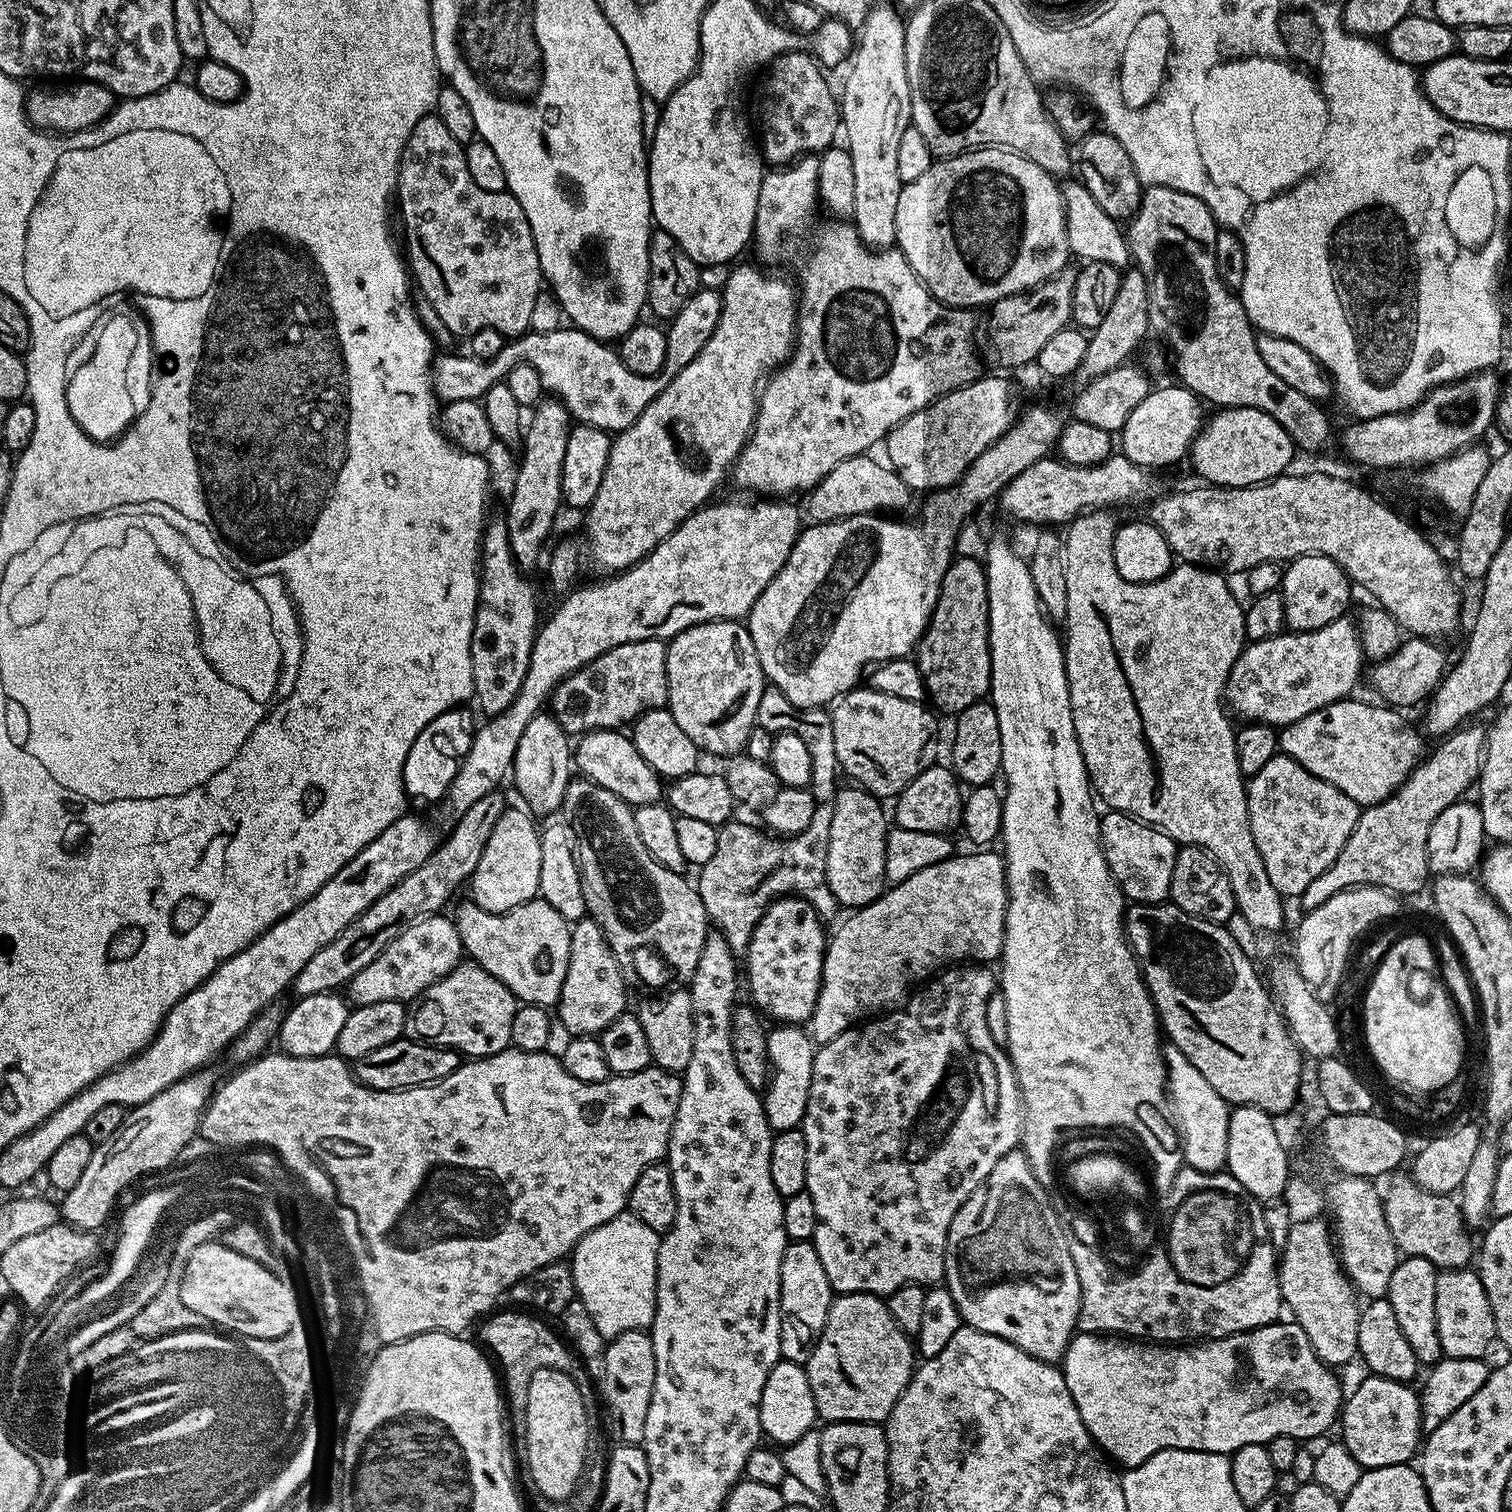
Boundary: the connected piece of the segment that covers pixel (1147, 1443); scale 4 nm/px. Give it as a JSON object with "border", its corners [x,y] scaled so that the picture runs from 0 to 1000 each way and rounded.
{"border":[[[845,874],[830,878],[828,881],[819,881],[812,884],[810,886],[800,886],[791,888],[788,890],[771,890],[767,888],[755,888],[751,885],[733,885],[730,882],[712,882],[706,888],[702,900],[702,907],[705,911],[705,917],[710,925],[710,930],[713,930],[713,935],[716,935],[716,940],[718,940],[720,947],[728,958],[739,969],[743,968],[744,972],[752,971],[758,964],[766,962],[770,958],[779,959],[790,959],[790,960],[808,960],[814,962],[821,956],[827,955],[839,956],[843,951],[853,950],[856,952],[863,954],[870,949],[874,949],[884,941],[888,933],[888,927],[890,925],[890,919],[886,919],[886,913],[882,905],[874,901],[872,896],[866,890],[864,882],[856,874]]]}

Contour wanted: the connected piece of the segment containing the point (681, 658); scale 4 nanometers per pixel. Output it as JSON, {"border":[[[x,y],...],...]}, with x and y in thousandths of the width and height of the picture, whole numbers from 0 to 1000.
{"border":[[[468,410],[466,413],[456,414],[453,418],[449,418],[440,426],[440,448],[442,449],[441,469],[446,478],[456,485],[461,495],[466,498],[472,497],[477,501],[485,501],[492,497],[492,492],[497,481],[501,481],[501,464],[507,454],[507,448],[501,438],[499,425],[494,415],[485,410]]]}

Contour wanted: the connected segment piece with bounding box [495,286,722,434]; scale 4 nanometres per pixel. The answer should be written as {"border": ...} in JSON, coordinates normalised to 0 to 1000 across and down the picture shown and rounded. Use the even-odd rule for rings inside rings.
{"border":[[[468,189],[464,190],[463,192],[456,197],[454,202],[451,202],[451,205],[448,205],[448,208],[444,210],[440,217],[440,239],[435,249],[420,249],[417,245],[414,245],[414,242],[411,242],[410,233],[407,229],[403,229],[400,226],[393,224],[380,216],[370,216],[363,220],[350,218],[346,222],[337,224],[332,229],[332,231],[329,231],[327,240],[333,241],[333,242],[348,240],[353,242],[353,245],[356,245],[356,250],[358,250],[360,260],[370,265],[381,280],[390,280],[399,286],[409,287],[421,278],[422,274],[425,274],[425,271],[427,271],[427,269],[430,269],[430,266],[433,266],[433,263],[438,261],[438,258],[444,251],[451,247],[451,245],[454,245],[454,242],[456,242],[459,237],[462,237],[462,231],[464,231],[467,226],[470,226],[470,221],[472,221],[475,210],[478,208],[476,196],[477,194],[474,191],[473,193]]]}

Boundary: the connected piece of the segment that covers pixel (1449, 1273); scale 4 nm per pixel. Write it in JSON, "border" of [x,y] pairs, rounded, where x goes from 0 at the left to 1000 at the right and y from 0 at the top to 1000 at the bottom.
{"border":[[[973,838],[950,841],[948,848],[948,872],[951,877],[952,894],[957,898],[981,898],[984,891],[990,888],[988,866],[983,858],[978,841]]]}

